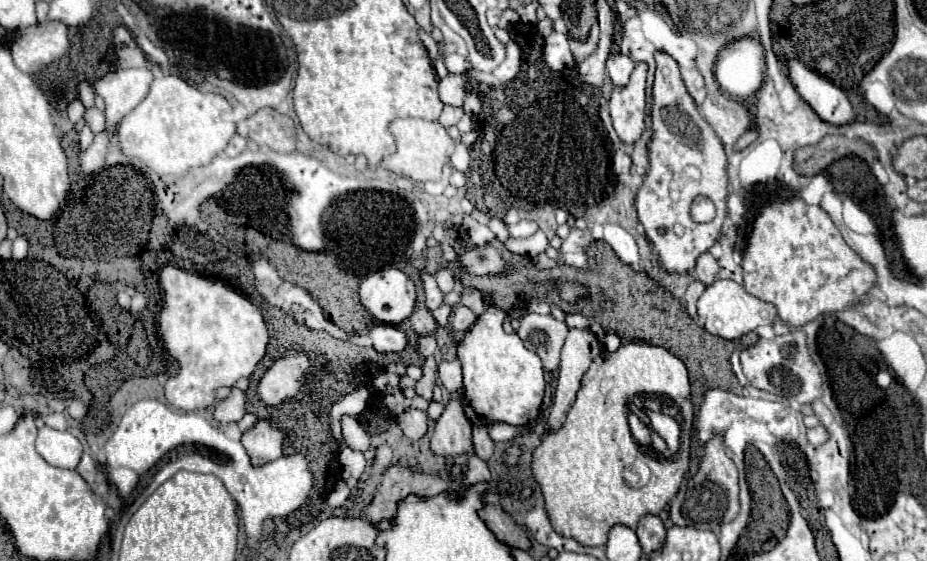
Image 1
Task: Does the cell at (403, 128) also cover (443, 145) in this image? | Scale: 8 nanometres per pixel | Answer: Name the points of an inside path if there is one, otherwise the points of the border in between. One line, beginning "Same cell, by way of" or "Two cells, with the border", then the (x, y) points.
Same cell, by way of (422, 140)

